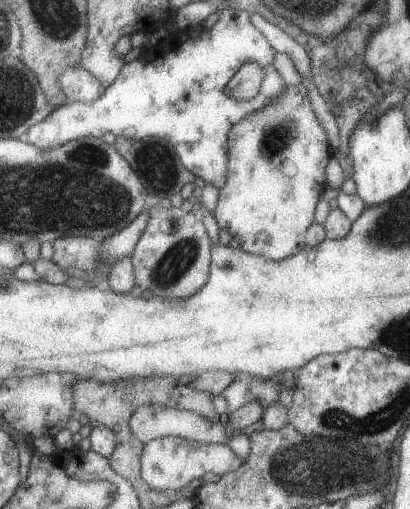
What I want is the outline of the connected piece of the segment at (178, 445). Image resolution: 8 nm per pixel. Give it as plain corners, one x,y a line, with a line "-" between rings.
164,436
145,443
142,452
141,476
155,490
181,490
192,479
200,479
210,471
214,475
234,471
244,460
238,459
224,444
205,444
178,436

